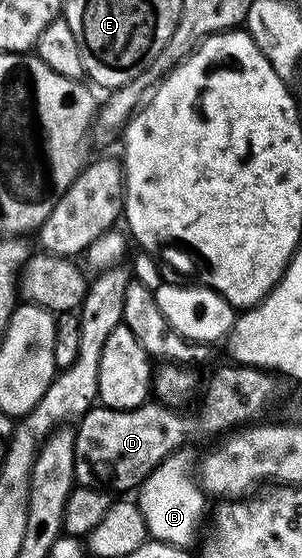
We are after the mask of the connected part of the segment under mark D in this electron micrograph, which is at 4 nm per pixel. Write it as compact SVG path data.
M226 363L226 364L227 365L221 366L220 369L217 370L216 373L213 374L212 377L208 379L207 390L205 390L204 393L203 393L203 402L200 403L199 410L197 410L196 413L183 413L183 412L187 412L187 411L180 411L178 408L175 408L175 407L172 407L172 406L169 406L169 405L164 405L164 404L160 403L158 400L155 400L155 399L148 400L146 405L138 405L137 407L133 407L132 409L110 409L110 407L108 407L108 405L100 405L100 404L96 404L94 407L88 409L87 412L84 413L83 416L79 418L79 420L77 422L77 428L75 429L75 479L76 479L76 482L78 482L78 484L80 486L82 486L82 488L85 488L85 489L102 489L104 491L110 491L112 494L115 494L115 495L130 494L130 493L127 493L127 492L130 491L130 489L131 489L131 492L138 490L139 486L143 484L143 480L145 480L145 478L148 475L150 475L150 473L152 473L157 468L157 466L159 466L159 464L161 464L161 462L163 460L165 460L168 456L170 456L176 450L182 450L184 447L190 446L191 445L191 444L189 444L190 441L199 441L199 440L202 439L202 437L215 437L215 436L218 435L218 433L223 433L223 432L224 432L223 434L226 434L228 431L234 430L236 427L244 426L246 423L251 423L251 422L254 422L256 419L259 419L259 418L254 419L254 417L261 416L262 413L265 412L266 409L269 408L270 405L274 403L275 396L277 396L278 393L279 393L280 378L278 376L276 376L276 374L274 372L268 371L266 369L255 369L251 365L241 365L241 364L238 364L238 363Z

